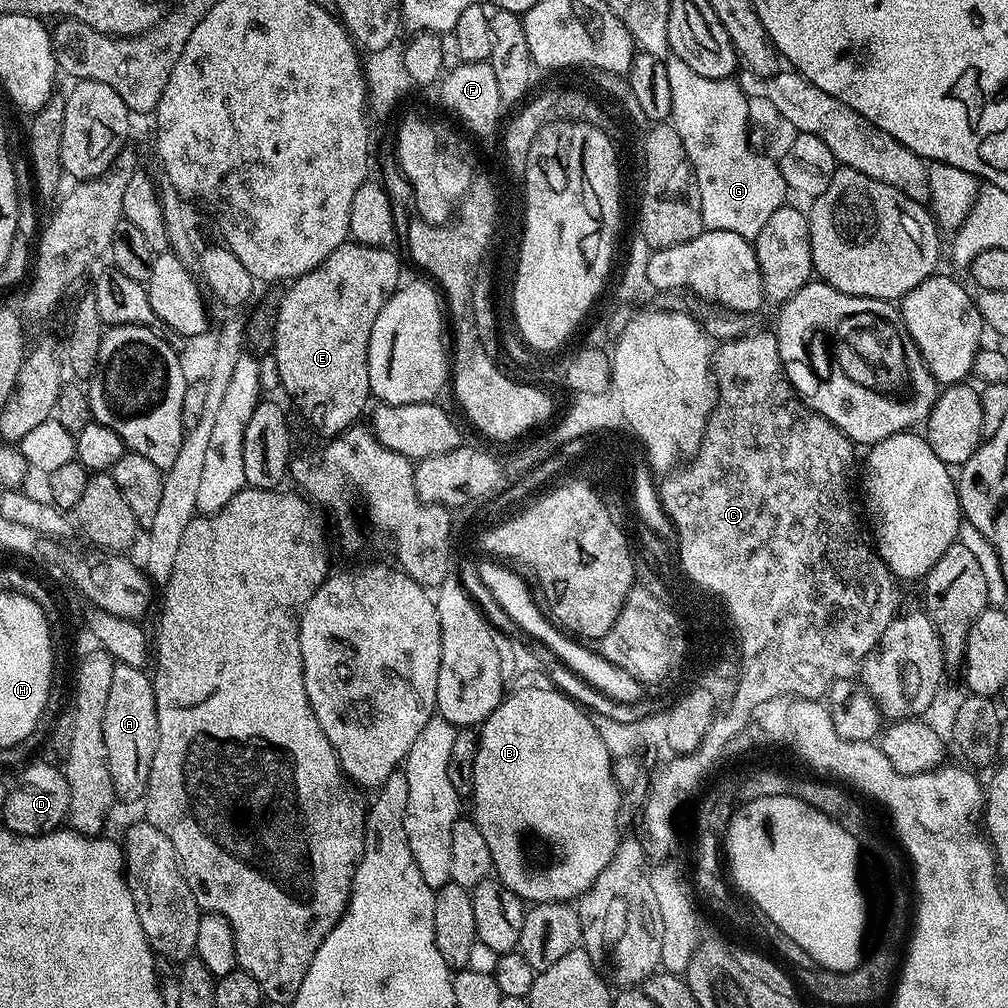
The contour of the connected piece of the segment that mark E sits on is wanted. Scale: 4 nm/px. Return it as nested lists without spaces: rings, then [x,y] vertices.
[[[346,242],[305,276],[287,285],[288,293],[276,308],[276,343],[274,355],[278,364],[278,378],[283,394],[296,403],[304,420],[324,438],[335,438],[347,432],[357,423],[372,396],[368,347],[370,330],[374,330],[374,318],[378,310],[396,293],[402,283],[400,260],[391,247],[371,248],[365,244]]]

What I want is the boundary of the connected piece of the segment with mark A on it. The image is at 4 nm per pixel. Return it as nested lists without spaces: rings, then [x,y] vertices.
[[[116,665],[114,682],[110,684],[110,699],[106,702],[106,718],[102,722],[102,738],[106,742],[110,782],[116,800],[139,801],[148,791],[150,766],[158,742],[154,682],[145,669]]]

